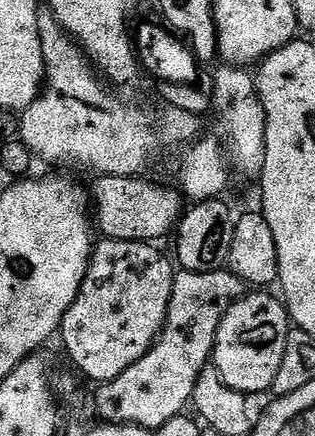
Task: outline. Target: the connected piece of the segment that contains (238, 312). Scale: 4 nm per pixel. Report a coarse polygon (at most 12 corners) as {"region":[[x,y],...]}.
{"region":[[234,300],[213,370],[247,397],[273,388],[292,329],[283,300]]}

